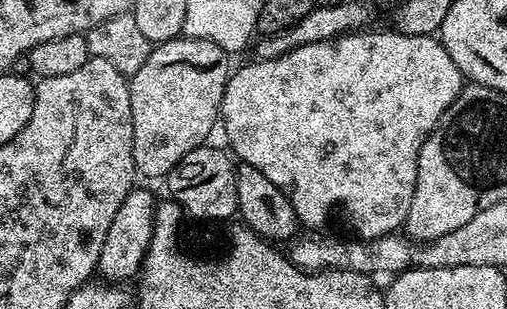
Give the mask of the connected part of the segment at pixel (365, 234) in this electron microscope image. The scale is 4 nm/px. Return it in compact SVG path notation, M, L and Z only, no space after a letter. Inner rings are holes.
M350 32L334 38L331 42L316 42L295 48L278 58L252 60L246 66L232 71L229 82L223 92L220 125L225 126L225 138L229 141L228 149L246 166L259 168L287 200L291 200L291 208L295 208L298 223L305 226L321 226L333 214L338 206L345 210L345 218L357 229L356 237L361 240L387 236L400 231L407 220L407 212L411 208L411 196L415 196L415 180L417 179L417 161L419 152L427 140L427 136L439 124L439 120L451 108L463 89L463 79L455 60L447 52L447 48L433 36L407 36L396 32L389 34L365 34L369 32Z

